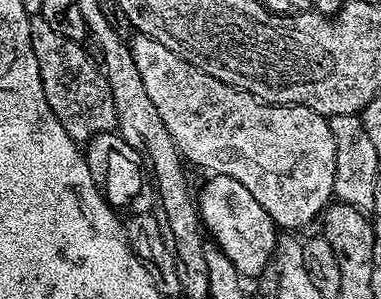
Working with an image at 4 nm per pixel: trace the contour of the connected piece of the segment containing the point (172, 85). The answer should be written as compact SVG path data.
M135 34L133 38L129 40L132 61L136 61L136 69L140 69L140 77L148 89L148 97L152 97L152 105L156 105L156 109L160 112L160 121L164 121L168 133L178 144L183 160L189 161L191 164L194 162L198 167L207 167L207 172L227 175L232 177L232 181L240 181L240 185L244 185L244 189L248 189L248 193L252 193L252 197L256 197L256 201L260 201L260 205L264 205L264 213L268 213L268 217L272 217L275 228L285 229L290 233L297 232L299 230L297 227L308 226L313 219L315 222L322 212L330 206L334 199L334 182L336 181L336 137L332 137L330 120L327 116L300 105L266 103L263 99L257 99L255 95L249 95L246 91L240 90L239 87L234 87L230 83L225 83L204 73L199 67L184 61L184 57L172 53L172 49L160 45L160 41L156 41L152 37Z

